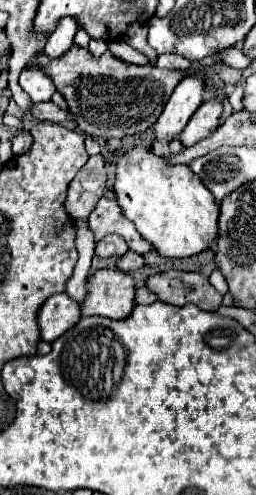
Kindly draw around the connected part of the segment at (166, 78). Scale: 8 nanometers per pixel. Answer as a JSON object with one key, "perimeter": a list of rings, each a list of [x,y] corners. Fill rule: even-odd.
{"perimeter":[[[75,45],[61,59],[49,59],[45,53],[39,53],[31,63],[37,63],[53,77],[57,91],[69,103],[77,127],[91,137],[125,137],[143,133],[157,121],[161,109],[177,87],[177,81],[185,77],[181,71],[123,63],[109,51],[101,59],[95,59],[87,49]]]}

